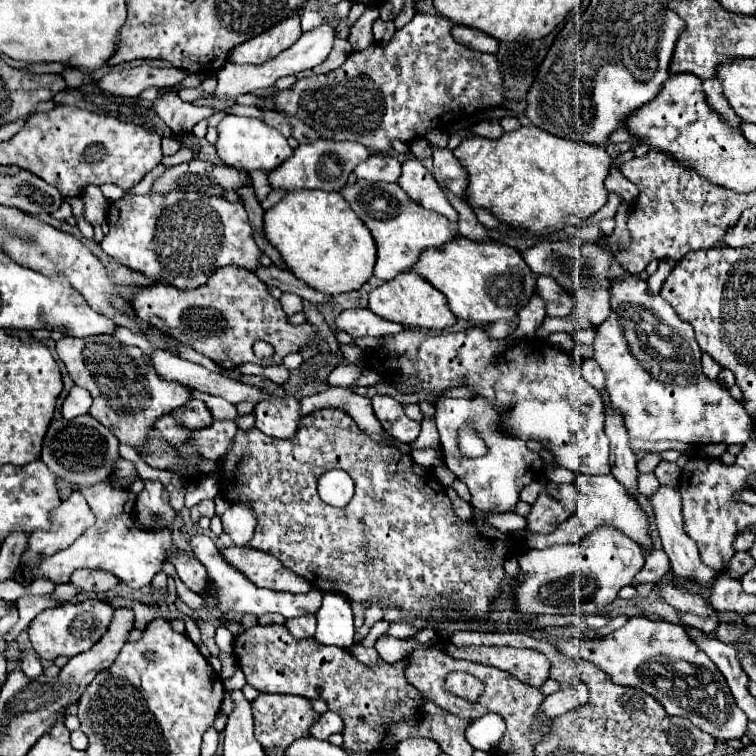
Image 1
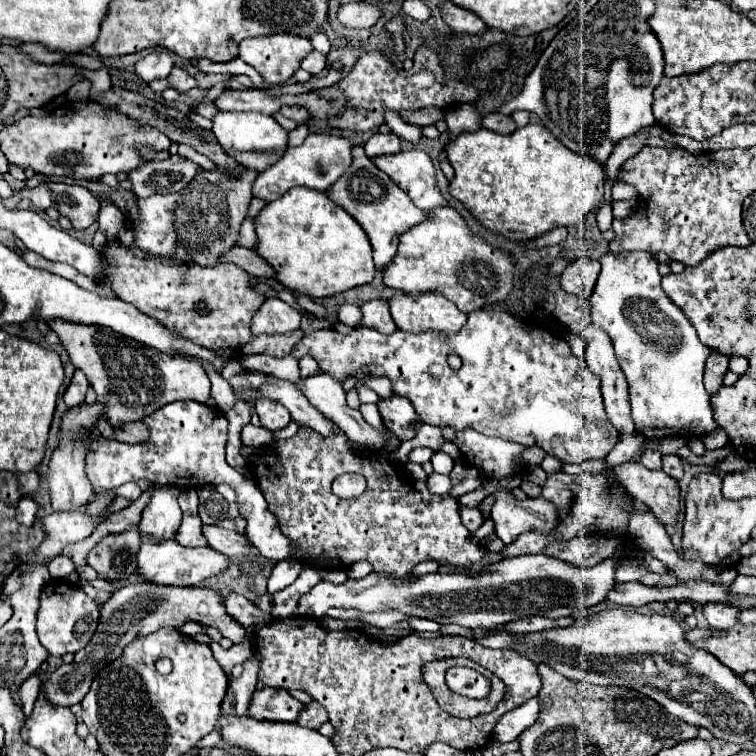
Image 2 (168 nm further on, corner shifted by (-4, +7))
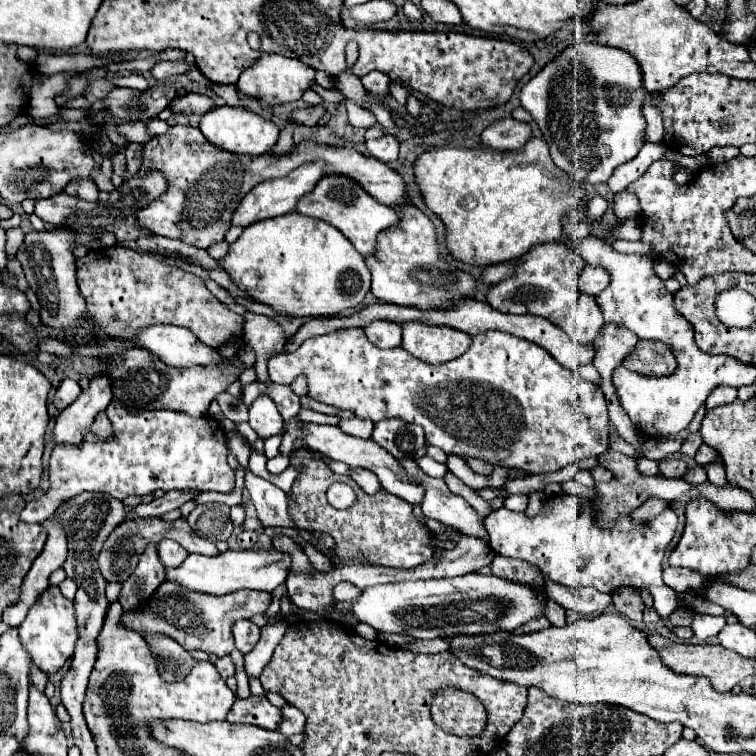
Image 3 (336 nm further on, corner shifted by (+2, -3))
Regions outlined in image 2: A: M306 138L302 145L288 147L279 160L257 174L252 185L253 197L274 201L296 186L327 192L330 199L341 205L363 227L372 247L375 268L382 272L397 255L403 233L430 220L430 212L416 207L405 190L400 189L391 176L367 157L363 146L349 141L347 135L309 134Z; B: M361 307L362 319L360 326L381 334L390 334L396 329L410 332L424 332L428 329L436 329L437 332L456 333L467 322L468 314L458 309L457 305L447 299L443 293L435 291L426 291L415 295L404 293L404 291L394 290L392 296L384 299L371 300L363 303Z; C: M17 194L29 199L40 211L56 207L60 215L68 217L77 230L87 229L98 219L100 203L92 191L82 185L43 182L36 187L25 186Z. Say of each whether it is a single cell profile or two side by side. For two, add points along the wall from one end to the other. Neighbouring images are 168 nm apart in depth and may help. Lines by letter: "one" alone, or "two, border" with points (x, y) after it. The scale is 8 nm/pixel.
A: two, border (354, 144), (351, 150), (352, 161), (350, 166), (325, 191)
B: two, border (386, 300), (390, 316), (397, 327)
C: one

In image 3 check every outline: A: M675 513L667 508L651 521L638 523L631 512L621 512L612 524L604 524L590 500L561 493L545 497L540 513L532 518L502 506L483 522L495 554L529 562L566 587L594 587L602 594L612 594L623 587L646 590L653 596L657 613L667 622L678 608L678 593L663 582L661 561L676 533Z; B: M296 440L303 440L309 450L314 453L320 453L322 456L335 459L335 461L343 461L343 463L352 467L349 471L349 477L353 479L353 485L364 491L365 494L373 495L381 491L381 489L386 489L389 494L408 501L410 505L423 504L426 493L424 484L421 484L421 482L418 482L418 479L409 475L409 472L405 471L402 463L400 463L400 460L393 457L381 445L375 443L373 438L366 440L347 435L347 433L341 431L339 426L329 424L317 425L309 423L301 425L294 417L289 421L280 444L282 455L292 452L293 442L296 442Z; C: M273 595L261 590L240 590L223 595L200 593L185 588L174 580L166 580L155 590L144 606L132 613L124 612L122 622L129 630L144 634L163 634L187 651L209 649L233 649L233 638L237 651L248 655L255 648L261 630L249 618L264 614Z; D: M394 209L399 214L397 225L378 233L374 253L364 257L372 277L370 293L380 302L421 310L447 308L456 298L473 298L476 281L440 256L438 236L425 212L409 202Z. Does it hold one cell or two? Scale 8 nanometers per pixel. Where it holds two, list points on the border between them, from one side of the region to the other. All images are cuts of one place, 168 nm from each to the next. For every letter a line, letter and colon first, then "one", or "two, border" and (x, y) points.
A: one
B: two, border (352, 468), (354, 466), (362, 466), (370, 469), (377, 477), (382, 488)
C: two, border (248, 619), (241, 617), (231, 627), (234, 637)
D: one

